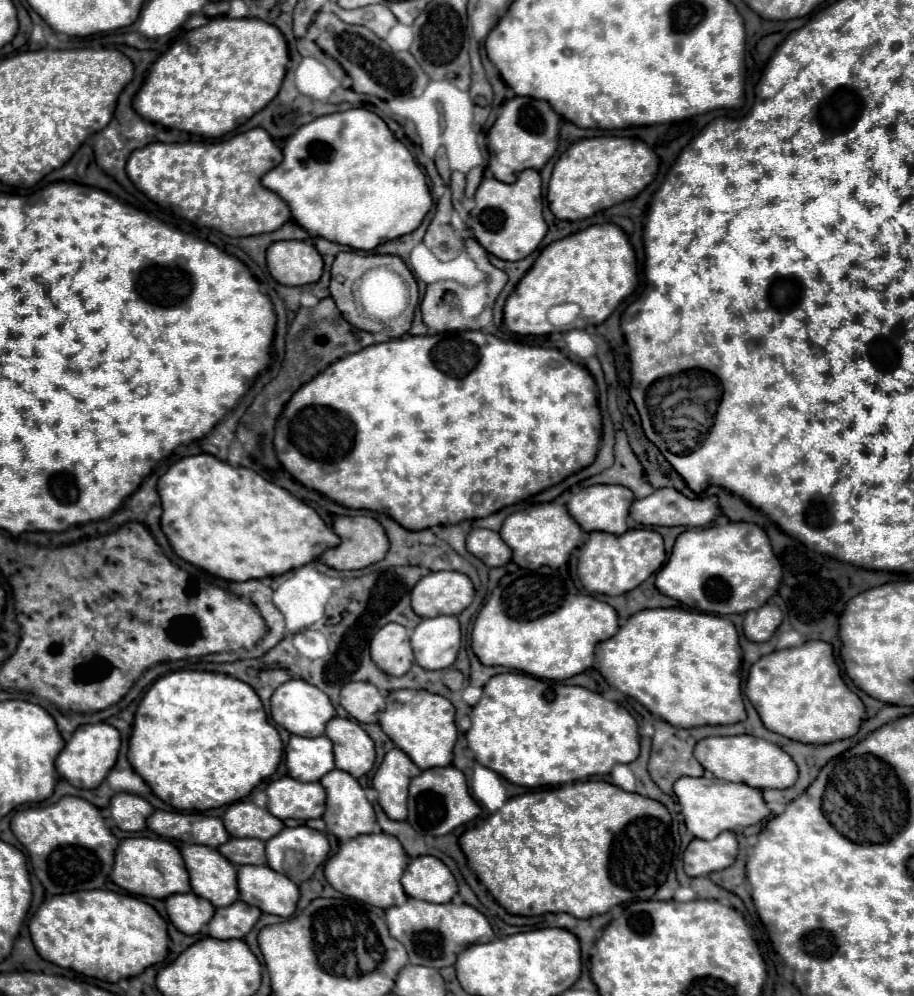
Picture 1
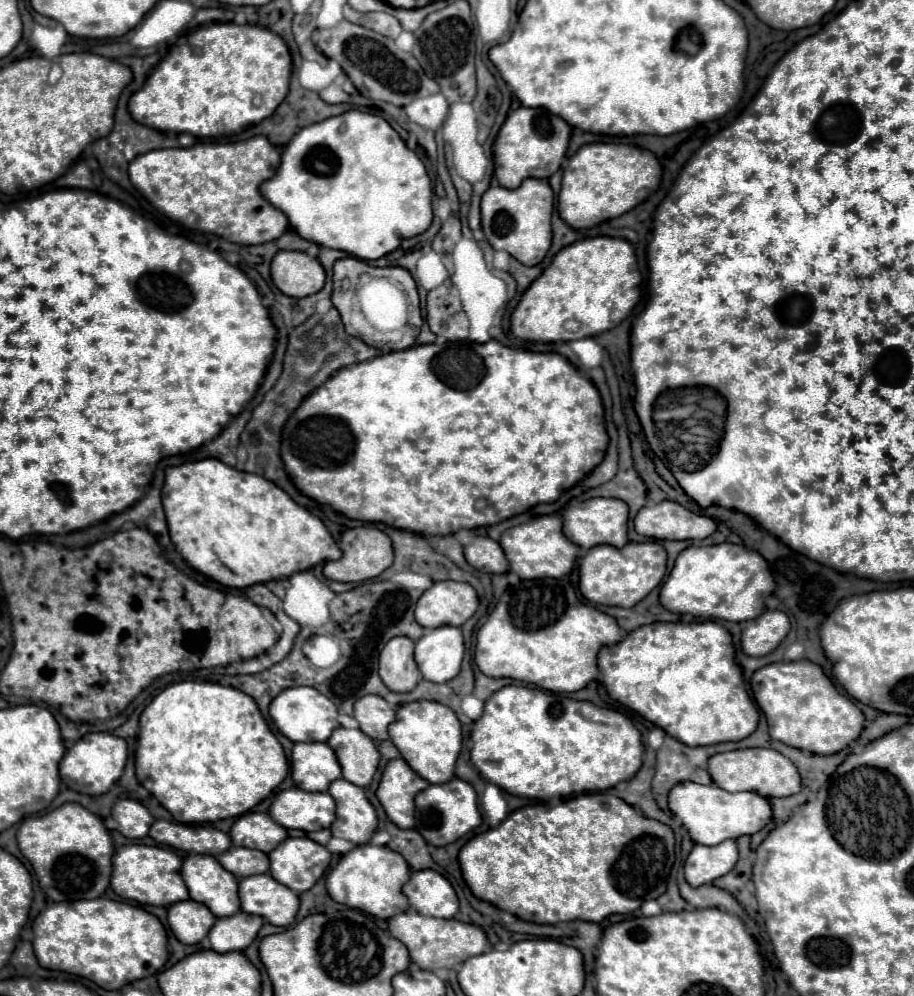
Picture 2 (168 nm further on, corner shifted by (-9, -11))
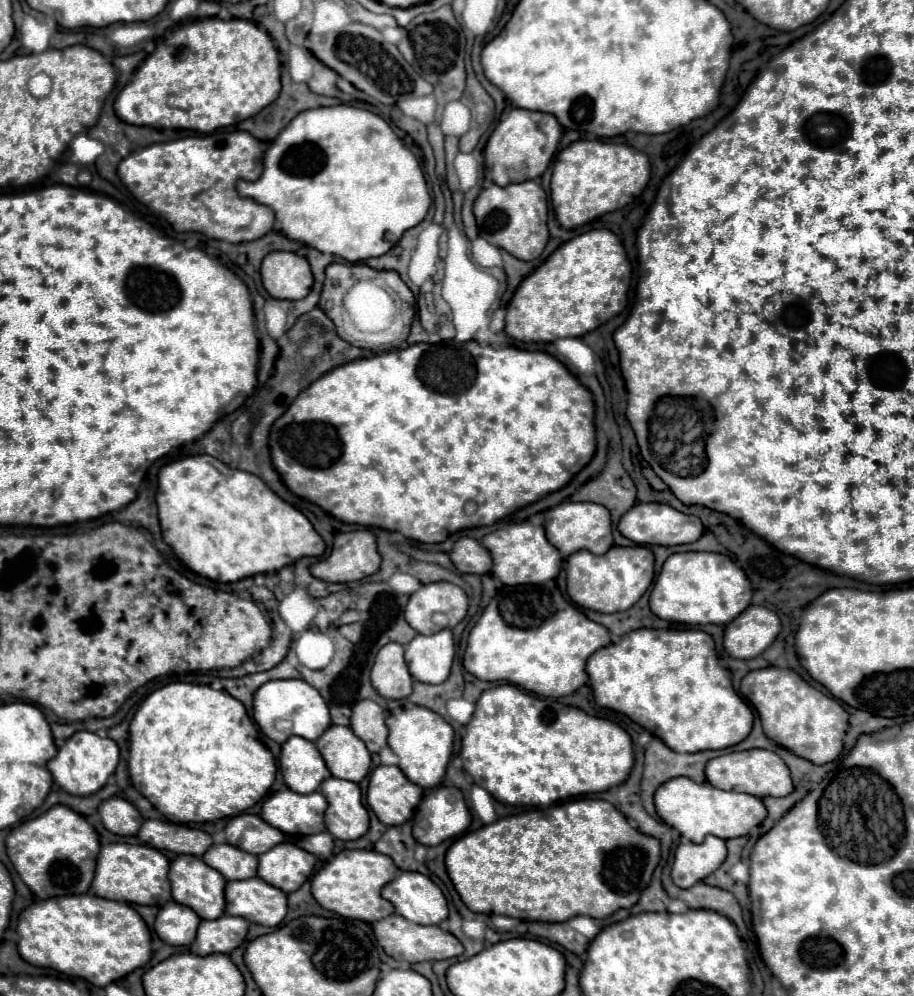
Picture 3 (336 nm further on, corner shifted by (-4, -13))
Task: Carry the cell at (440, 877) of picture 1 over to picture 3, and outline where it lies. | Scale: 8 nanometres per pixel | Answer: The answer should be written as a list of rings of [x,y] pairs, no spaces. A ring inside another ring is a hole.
[[[412,871],[398,873],[390,883],[386,883],[382,887],[382,897],[394,905],[398,915],[402,915],[408,921],[418,923],[418,925],[440,925],[448,917],[446,897],[442,895],[440,887],[422,873],[412,873]]]

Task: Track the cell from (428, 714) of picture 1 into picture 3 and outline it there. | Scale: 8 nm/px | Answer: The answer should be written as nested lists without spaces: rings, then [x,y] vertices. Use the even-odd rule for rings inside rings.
[[[406,705],[402,709],[392,711],[386,717],[386,727],[390,731],[388,745],[400,759],[398,767],[402,769],[402,773],[422,789],[438,787],[446,773],[448,759],[452,755],[452,741],[454,741],[452,727],[438,713],[420,705]]]

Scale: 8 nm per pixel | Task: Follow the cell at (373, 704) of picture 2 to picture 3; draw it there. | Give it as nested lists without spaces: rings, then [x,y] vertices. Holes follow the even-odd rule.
[[[358,701],[352,707],[352,731],[364,741],[370,753],[380,753],[388,747],[388,729],[384,725],[386,711],[374,701]]]

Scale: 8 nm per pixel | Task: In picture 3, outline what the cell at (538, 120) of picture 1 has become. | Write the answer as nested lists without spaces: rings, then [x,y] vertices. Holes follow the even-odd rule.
[[[511,108],[502,116],[486,143],[484,149],[486,177],[502,187],[510,183],[538,179],[552,161],[560,137],[562,137],[562,127],[550,113]]]

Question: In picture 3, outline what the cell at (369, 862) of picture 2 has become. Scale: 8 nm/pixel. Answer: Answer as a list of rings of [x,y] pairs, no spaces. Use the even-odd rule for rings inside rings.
[[[344,849],[334,855],[312,879],[312,895],[320,903],[320,907],[338,913],[346,919],[358,919],[366,923],[374,923],[394,913],[390,901],[380,897],[380,889],[392,881],[396,875],[396,865],[392,865],[390,857],[384,857],[376,851],[364,849]]]

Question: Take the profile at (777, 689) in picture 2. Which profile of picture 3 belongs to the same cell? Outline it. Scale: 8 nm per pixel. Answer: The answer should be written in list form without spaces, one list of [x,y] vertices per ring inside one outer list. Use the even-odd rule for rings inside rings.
[[[778,667],[750,671],[742,679],[740,691],[756,707],[764,733],[780,747],[808,759],[814,765],[830,763],[840,755],[842,739],[848,729],[848,713],[836,699],[812,689],[794,671]]]

